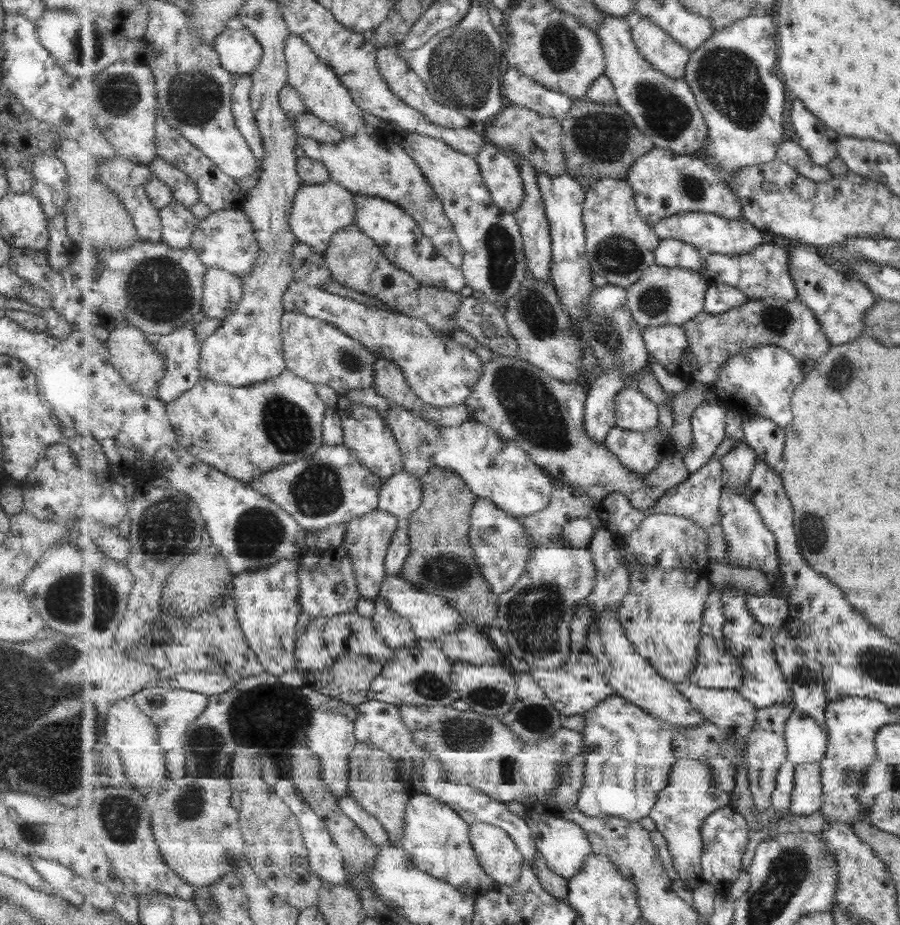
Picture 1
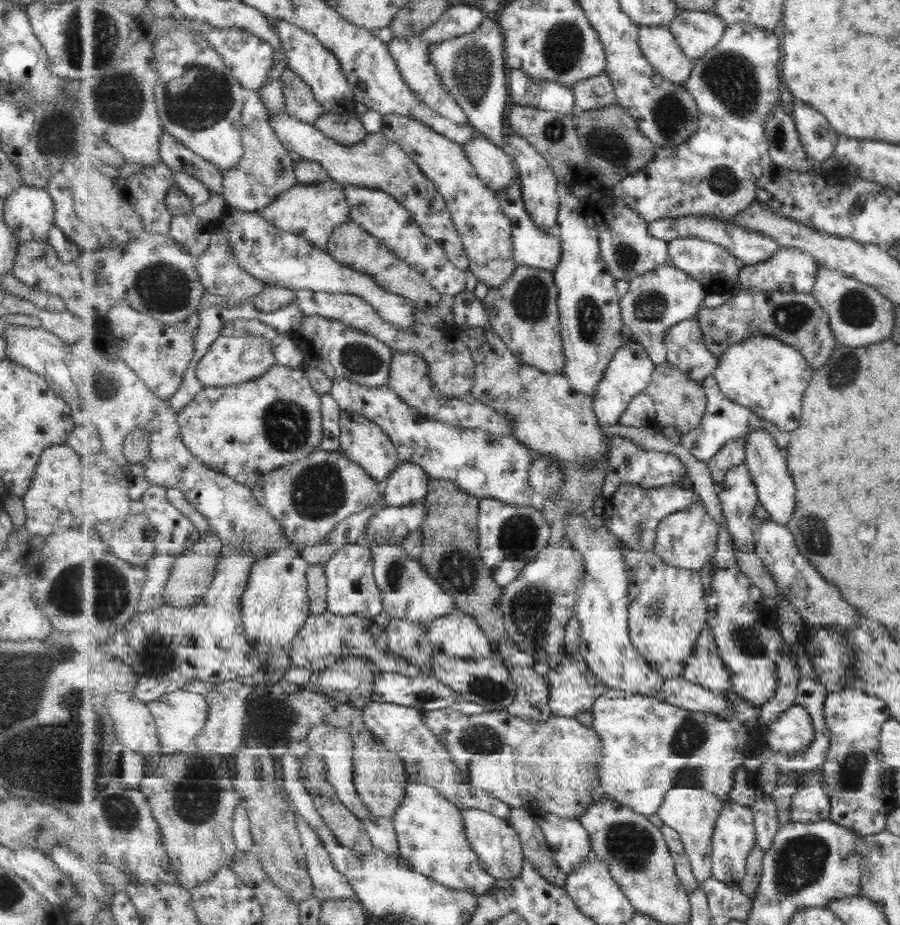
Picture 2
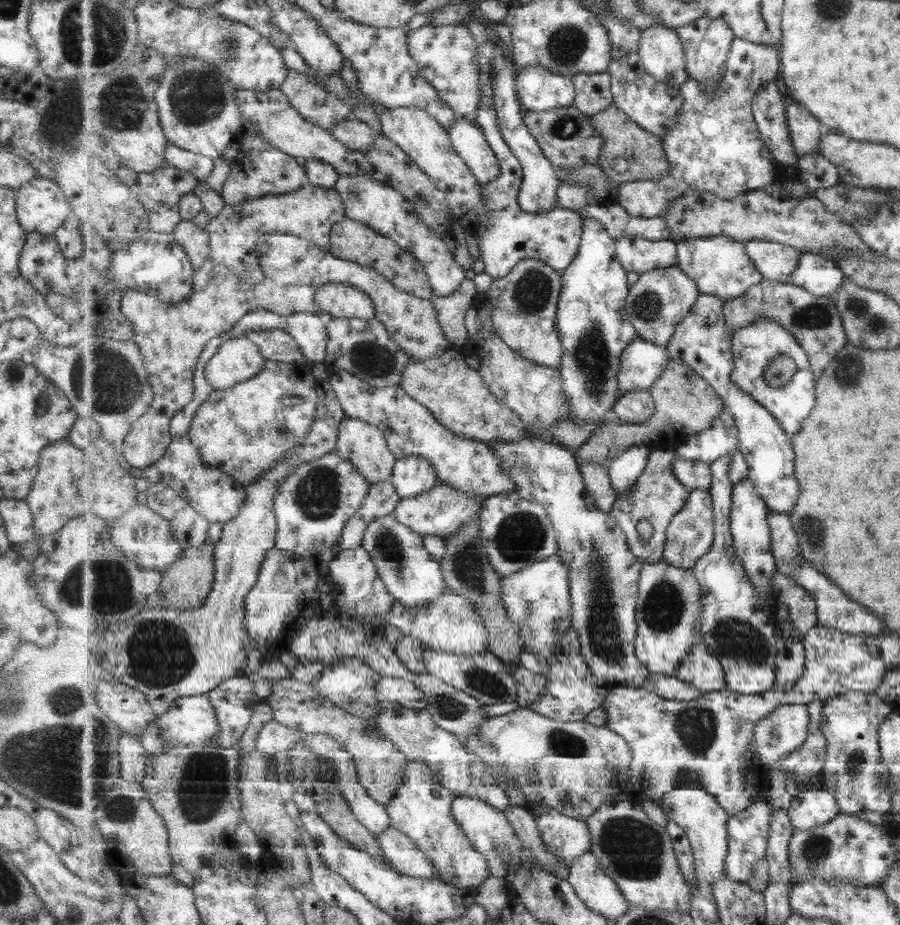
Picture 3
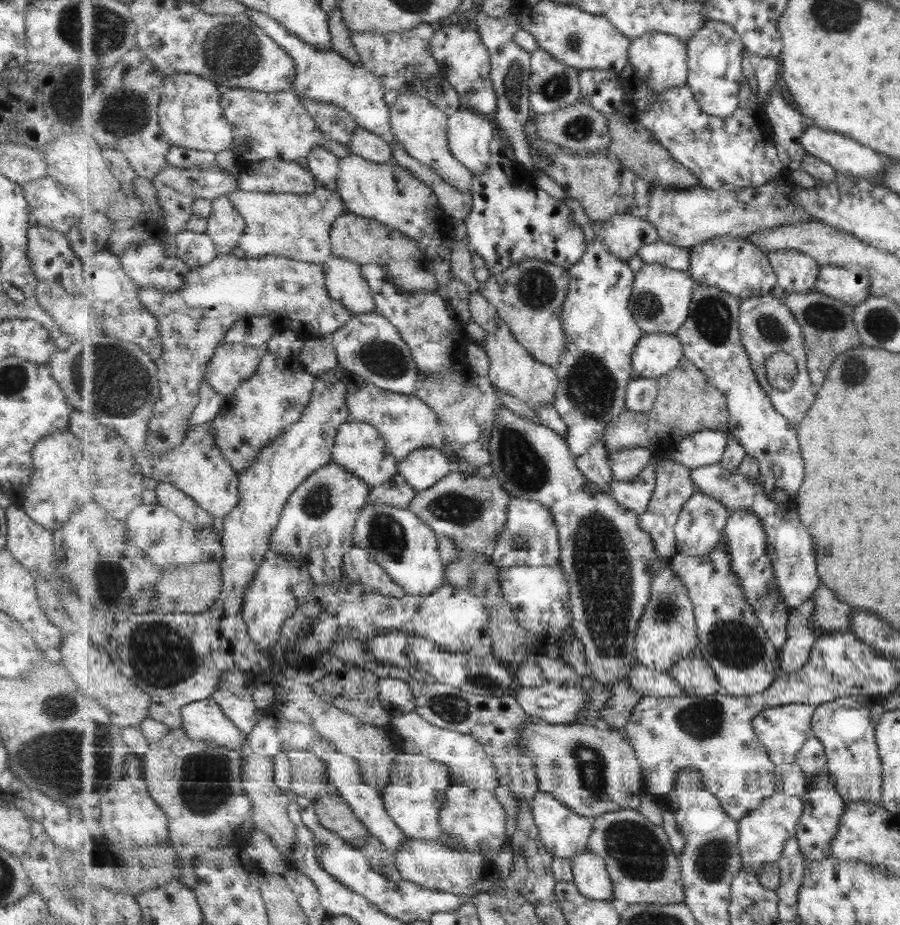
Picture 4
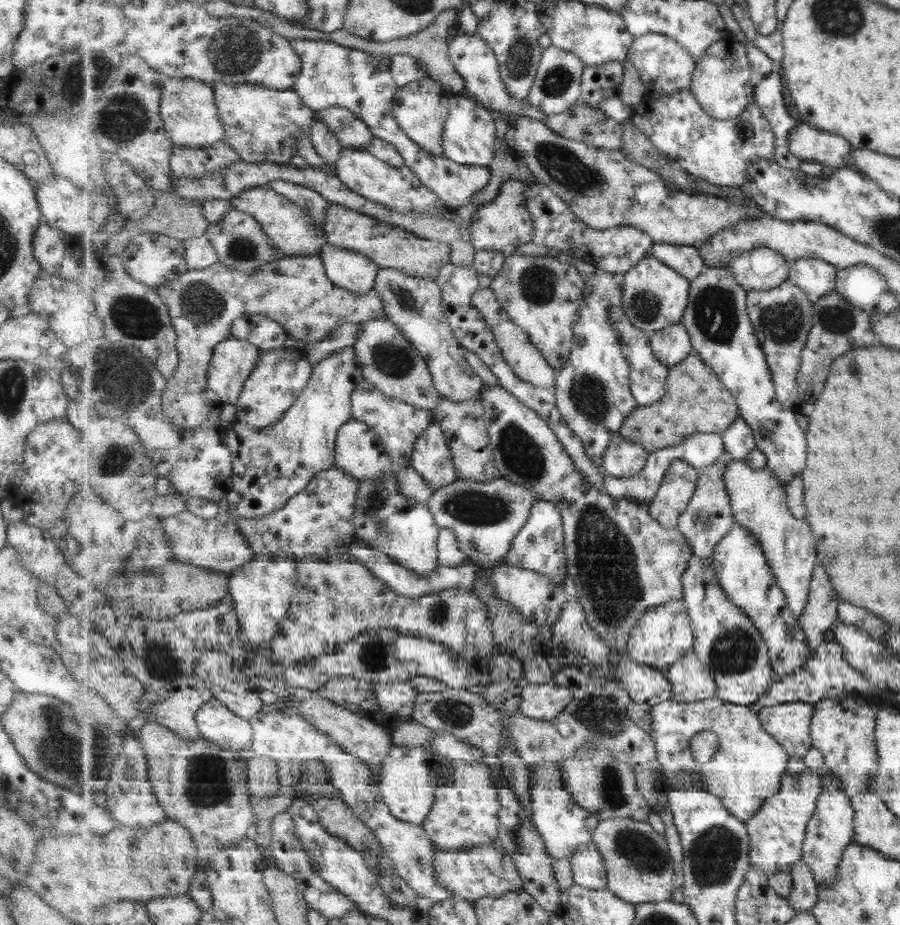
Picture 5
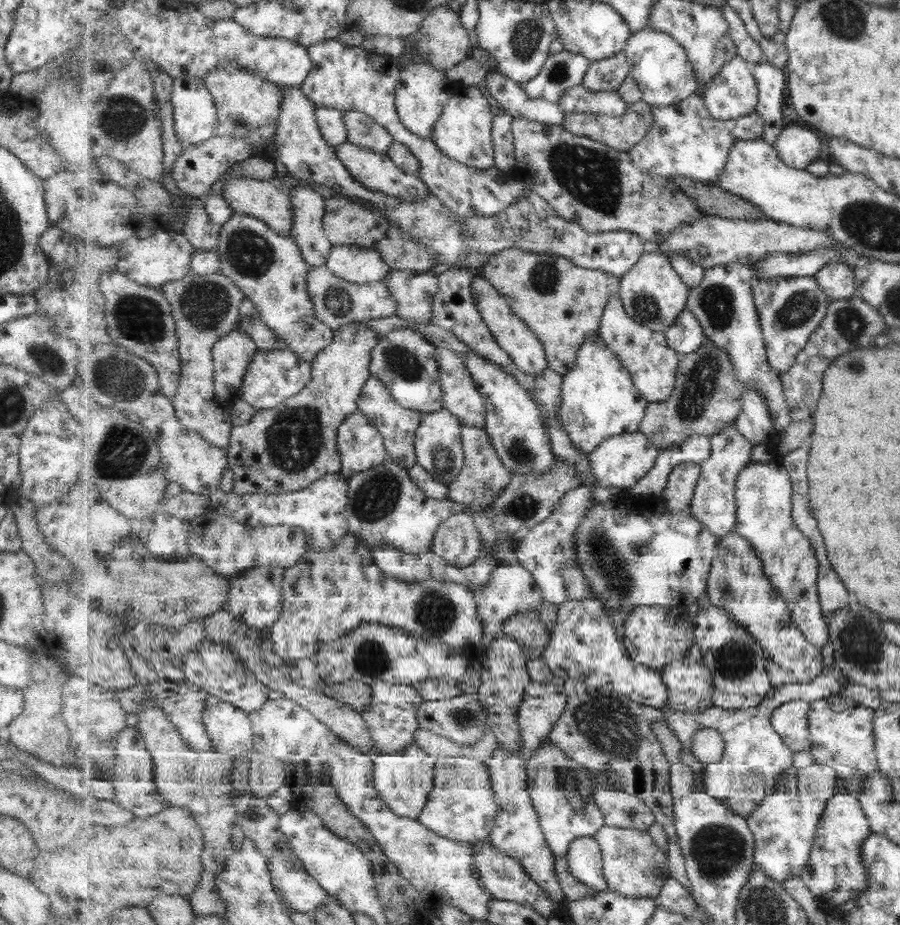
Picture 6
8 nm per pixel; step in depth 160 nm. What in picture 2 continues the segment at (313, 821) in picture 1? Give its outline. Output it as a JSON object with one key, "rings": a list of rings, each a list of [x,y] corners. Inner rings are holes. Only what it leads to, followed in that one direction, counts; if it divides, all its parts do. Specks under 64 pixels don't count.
{"rings":[[[296,813],[296,823],[306,851],[308,869],[315,894],[321,901],[331,899],[355,899],[358,894],[349,884],[348,878],[334,865],[330,852],[325,850],[324,843],[317,836],[316,830]]]}

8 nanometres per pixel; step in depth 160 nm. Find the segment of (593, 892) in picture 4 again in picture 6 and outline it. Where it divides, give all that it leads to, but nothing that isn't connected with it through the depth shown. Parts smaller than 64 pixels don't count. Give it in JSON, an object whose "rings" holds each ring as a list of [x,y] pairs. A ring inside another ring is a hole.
{"rings":[[[580,837],[569,846],[568,867],[574,875],[595,890],[609,890],[604,877],[604,858],[600,843],[594,837]]]}

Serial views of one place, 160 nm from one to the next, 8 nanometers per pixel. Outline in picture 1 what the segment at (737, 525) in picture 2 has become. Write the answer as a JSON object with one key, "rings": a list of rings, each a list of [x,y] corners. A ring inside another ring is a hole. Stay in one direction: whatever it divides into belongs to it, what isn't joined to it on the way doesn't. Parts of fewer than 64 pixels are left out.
{"rings":[[[743,441],[738,442],[736,446],[725,454],[721,461],[727,474],[725,487],[739,493],[741,488],[749,486],[750,478],[759,458],[756,450],[753,450],[746,441]]]}

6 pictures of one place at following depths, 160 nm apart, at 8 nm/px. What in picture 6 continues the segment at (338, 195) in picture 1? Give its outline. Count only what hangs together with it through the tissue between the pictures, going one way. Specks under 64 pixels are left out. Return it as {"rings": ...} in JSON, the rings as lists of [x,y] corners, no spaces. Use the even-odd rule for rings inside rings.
{"rings":[[[248,176],[232,178],[222,188],[221,195],[228,199],[235,212],[260,219],[262,222],[268,223],[273,231],[277,231],[281,235],[292,236],[294,224],[292,198],[289,192],[281,190],[272,180],[258,180]]]}

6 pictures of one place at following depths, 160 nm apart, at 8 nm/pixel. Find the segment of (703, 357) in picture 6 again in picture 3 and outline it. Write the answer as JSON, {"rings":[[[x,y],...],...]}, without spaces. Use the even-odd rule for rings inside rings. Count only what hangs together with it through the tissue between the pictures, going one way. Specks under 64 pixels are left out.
{"rings":[[[671,361],[668,369],[661,375],[659,381],[651,388],[656,402],[656,413],[641,424],[629,423],[614,419],[604,423],[589,437],[587,443],[575,452],[581,465],[582,460],[595,462],[610,469],[612,460],[625,452],[629,447],[647,447],[650,450],[669,448],[675,450],[692,434],[710,429],[719,418],[721,410],[725,409],[724,399],[712,387],[708,379],[693,371],[684,361]]]}

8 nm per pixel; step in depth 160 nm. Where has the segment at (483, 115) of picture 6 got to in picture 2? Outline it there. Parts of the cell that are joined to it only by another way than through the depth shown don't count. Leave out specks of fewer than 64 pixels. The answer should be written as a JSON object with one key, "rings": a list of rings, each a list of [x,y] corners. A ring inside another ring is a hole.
{"rings":[[[477,136],[464,147],[481,180],[496,192],[503,192],[518,176],[512,155],[497,143]]]}

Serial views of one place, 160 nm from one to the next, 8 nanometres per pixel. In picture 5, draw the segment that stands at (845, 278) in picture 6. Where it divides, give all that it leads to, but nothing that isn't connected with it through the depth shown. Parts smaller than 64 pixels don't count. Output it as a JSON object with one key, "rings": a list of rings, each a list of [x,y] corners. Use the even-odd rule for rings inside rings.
{"rings":[[[801,258],[790,262],[788,280],[809,293],[813,301],[817,301],[827,294],[837,293],[839,270],[833,263],[819,258]]]}

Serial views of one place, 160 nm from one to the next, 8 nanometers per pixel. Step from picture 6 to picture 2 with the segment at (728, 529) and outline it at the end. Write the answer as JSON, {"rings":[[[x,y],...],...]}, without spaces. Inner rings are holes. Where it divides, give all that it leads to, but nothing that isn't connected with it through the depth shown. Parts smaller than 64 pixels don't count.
{"rings":[[[697,495],[697,503],[679,513],[670,514],[659,526],[654,551],[671,566],[697,571],[706,568],[717,552],[720,540],[720,526],[707,512],[701,496]]]}

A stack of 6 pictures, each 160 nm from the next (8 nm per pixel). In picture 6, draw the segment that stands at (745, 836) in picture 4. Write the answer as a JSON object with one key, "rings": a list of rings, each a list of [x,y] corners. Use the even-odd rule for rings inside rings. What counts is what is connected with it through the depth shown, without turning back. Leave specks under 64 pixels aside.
{"rings":[[[815,764],[809,768],[796,768],[787,770],[777,787],[775,794],[769,795],[748,816],[748,825],[756,838],[755,864],[775,880],[783,882],[789,877],[799,877],[803,866],[811,858],[813,846],[817,842],[817,827],[825,812],[828,800],[837,792],[837,774],[831,766]]]}

